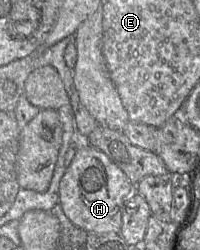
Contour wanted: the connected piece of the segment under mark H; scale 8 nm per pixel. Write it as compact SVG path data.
M76 122L72 142L76 142L77 152L70 165L66 168L59 186L59 203L65 215L75 226L92 233L120 233L122 225L121 207L134 186L119 167L102 151L92 147L88 143L87 137L81 136L76 129Z

